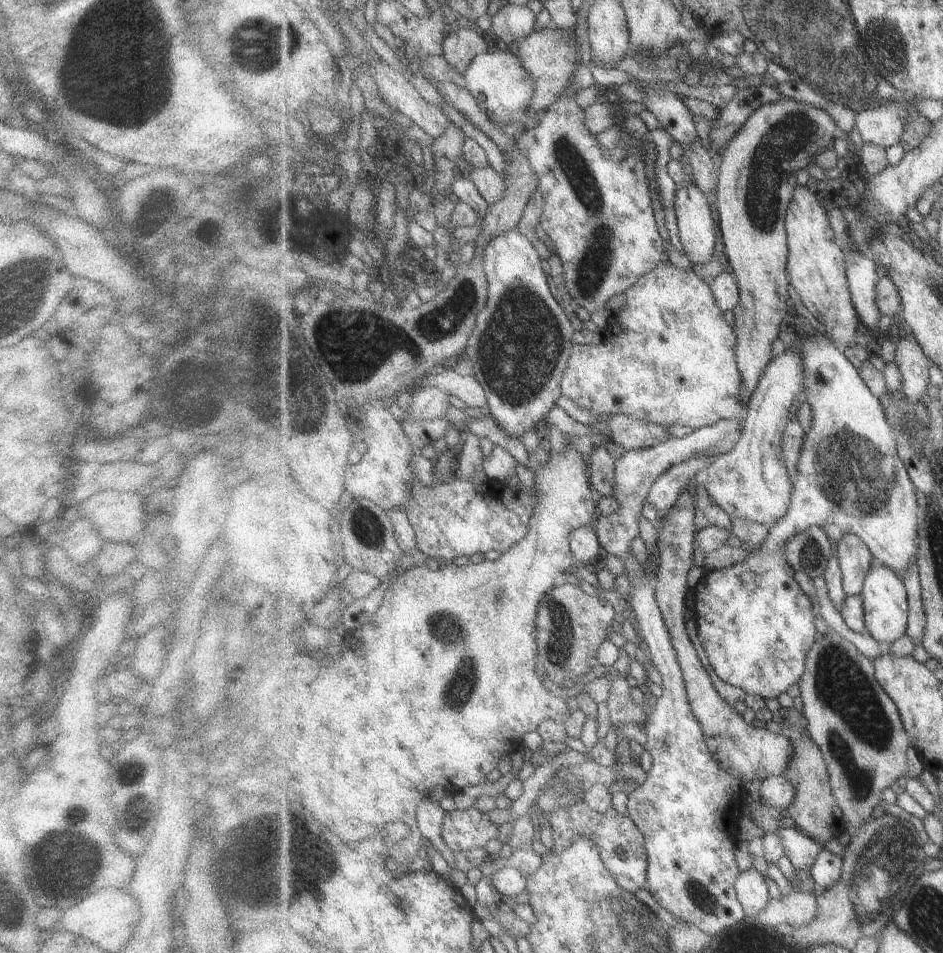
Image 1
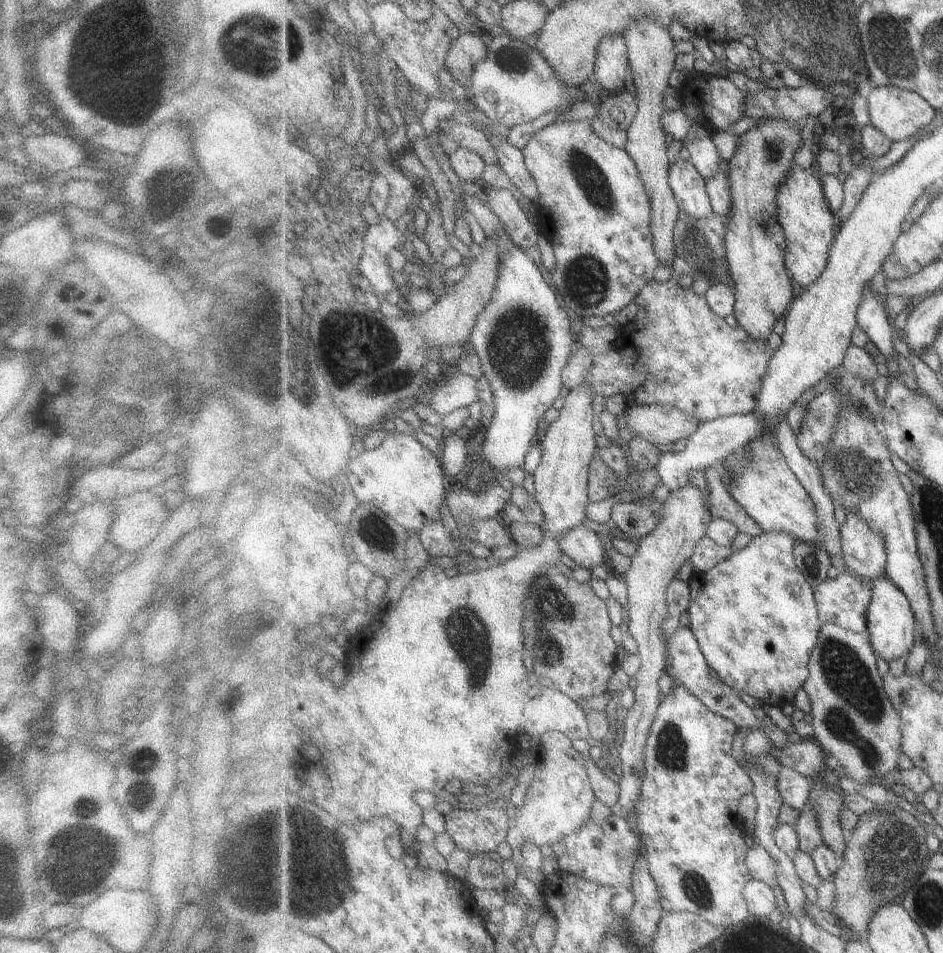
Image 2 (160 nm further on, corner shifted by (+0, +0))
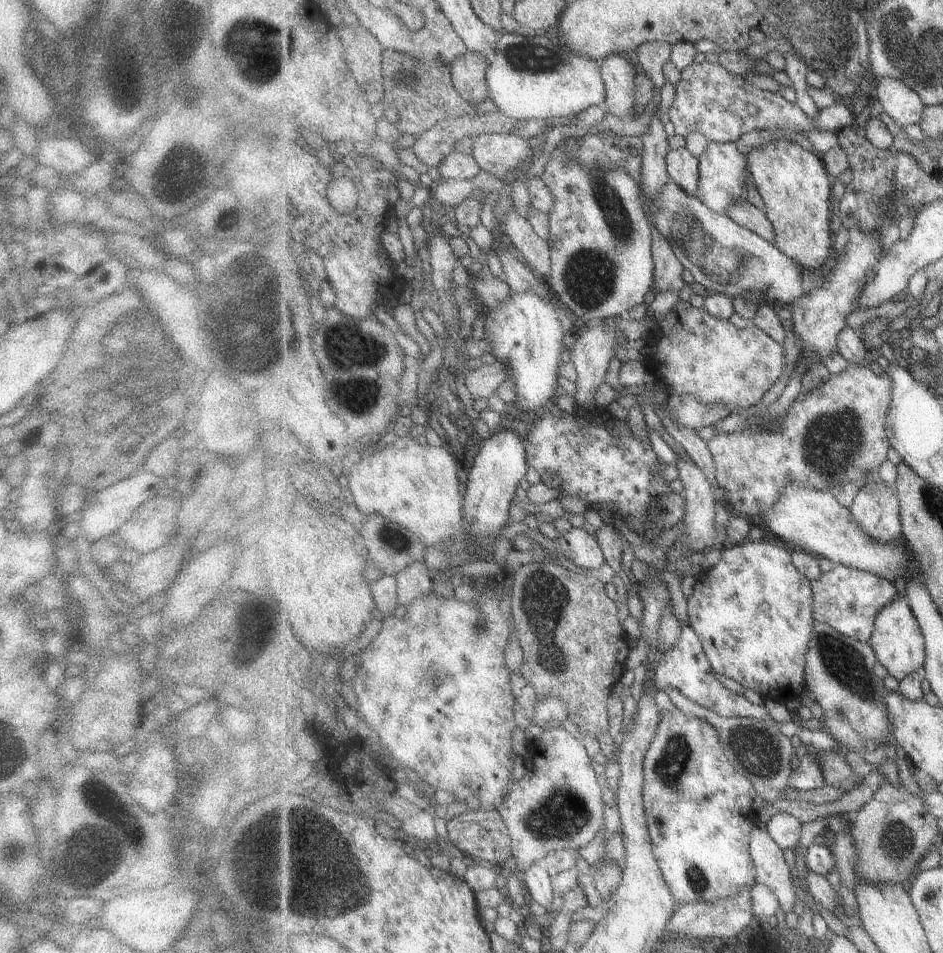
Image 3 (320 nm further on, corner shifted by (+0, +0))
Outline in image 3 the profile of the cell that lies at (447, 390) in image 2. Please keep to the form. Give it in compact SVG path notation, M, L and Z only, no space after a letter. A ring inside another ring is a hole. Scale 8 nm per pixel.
M496 360L492 364L484 364L474 371L469 371L465 376L465 386L472 399L489 399L496 395L497 388L511 379L511 370L505 362Z

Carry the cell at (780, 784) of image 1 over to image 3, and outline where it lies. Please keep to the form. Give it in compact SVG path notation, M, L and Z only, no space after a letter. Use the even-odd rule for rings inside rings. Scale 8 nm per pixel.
M808 747L808 754L800 759L800 764L793 774L789 776L788 787L795 788L795 790L815 790L817 788L825 787L825 776L817 758L818 750L813 750Z

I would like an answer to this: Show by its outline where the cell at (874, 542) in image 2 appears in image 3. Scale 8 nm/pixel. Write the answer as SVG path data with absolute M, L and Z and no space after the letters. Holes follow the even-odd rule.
M880 480L868 481L850 507L853 520L877 542L902 540L900 500L893 488Z

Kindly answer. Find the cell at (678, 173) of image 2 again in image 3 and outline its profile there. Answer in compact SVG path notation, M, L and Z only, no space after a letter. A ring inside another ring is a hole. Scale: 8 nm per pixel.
M684 147L671 150L666 162L670 181L683 188L689 196L697 196L701 182L699 157Z

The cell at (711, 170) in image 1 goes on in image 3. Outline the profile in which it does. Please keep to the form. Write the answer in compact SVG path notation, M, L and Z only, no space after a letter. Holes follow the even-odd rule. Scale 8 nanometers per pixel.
M743 198L735 200L727 208L725 214L740 226L751 230L758 236L765 238L768 242L776 242L776 234L771 220L767 218L765 212L759 210L759 208L755 208L747 200L743 200Z

